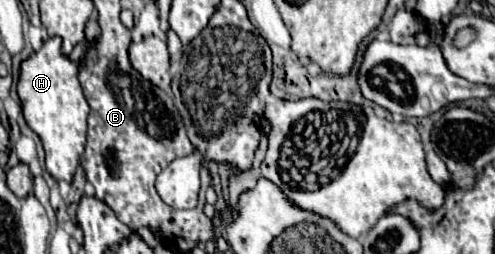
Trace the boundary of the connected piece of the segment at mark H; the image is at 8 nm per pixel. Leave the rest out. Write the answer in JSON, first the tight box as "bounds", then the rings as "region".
{"bounds":[17,37,89,181],"region":[[[51,37],[43,47],[21,63],[17,93],[27,125],[39,135],[45,149],[45,169],[55,181],[73,181],[79,157],[85,151],[89,103],[77,81],[77,65],[61,55],[61,39]]]}

